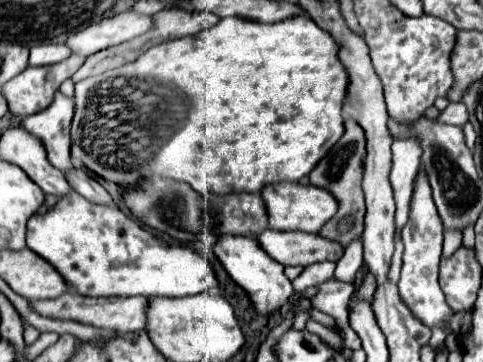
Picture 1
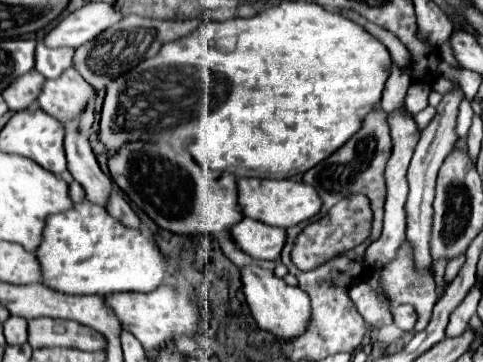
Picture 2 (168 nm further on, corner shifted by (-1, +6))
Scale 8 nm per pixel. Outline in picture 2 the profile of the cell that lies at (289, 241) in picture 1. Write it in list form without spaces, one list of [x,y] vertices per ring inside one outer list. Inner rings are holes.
[[[243,218],[229,232],[239,250],[249,254],[251,258],[273,260],[273,262],[279,260],[279,250],[285,244],[283,228],[273,228],[259,220]]]

